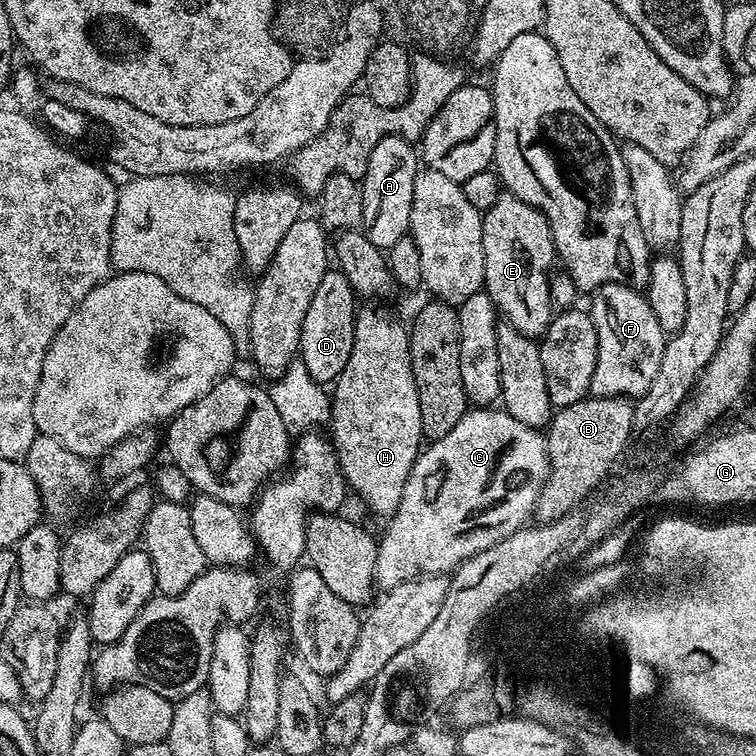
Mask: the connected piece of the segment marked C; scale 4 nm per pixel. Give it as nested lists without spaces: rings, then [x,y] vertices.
[[[500,408],[469,409],[445,438],[431,441],[417,456],[398,510],[377,543],[375,587],[385,592],[424,574],[449,573],[474,554],[496,545],[531,519],[547,476],[547,441],[537,429],[523,426]]]

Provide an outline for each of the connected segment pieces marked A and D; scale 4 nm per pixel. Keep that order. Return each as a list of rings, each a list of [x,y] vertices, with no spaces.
[[[387,136],[374,146],[366,174],[362,177],[364,189],[364,223],[368,241],[381,250],[394,246],[404,236],[409,235],[412,223],[412,203],[414,202],[414,178],[418,171],[418,152],[409,141],[400,136]]]
[[[339,270],[325,272],[322,282],[318,282],[318,290],[314,290],[314,298],[310,298],[310,310],[306,310],[298,353],[298,359],[305,364],[310,378],[321,386],[335,382],[342,370],[346,370],[346,362],[350,362],[357,311],[358,297],[348,279]]]

